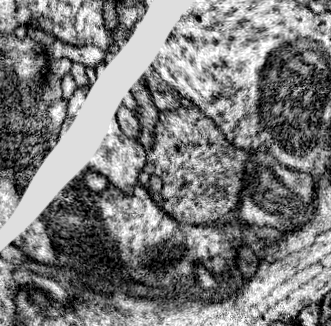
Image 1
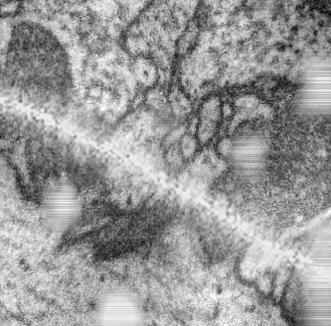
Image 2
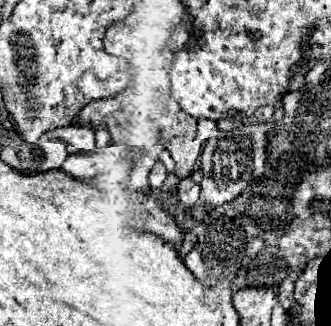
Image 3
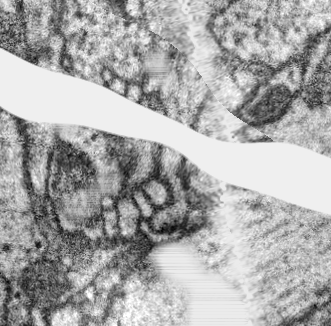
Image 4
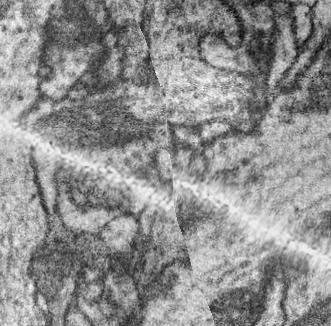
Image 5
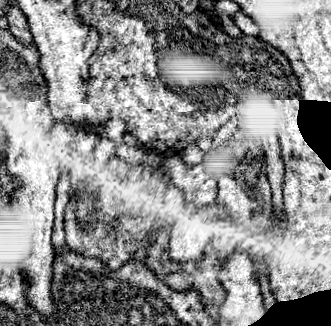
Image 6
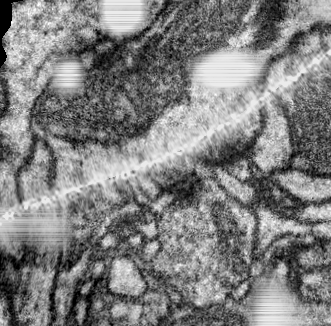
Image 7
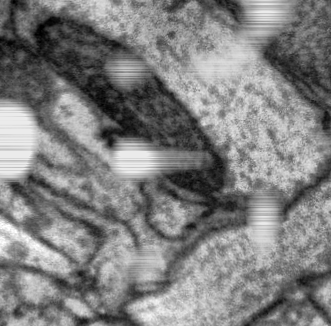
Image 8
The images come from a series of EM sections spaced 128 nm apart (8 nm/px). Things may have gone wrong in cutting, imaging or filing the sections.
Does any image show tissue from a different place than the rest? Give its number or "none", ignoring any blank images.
8

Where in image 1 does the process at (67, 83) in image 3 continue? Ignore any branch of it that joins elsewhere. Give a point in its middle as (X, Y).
(275, 74)

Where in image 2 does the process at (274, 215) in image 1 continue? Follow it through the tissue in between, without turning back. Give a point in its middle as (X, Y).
(40, 163)

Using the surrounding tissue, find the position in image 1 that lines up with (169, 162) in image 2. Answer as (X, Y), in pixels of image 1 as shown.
(160, 161)

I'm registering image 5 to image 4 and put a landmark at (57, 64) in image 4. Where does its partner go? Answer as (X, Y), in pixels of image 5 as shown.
(22, 82)

